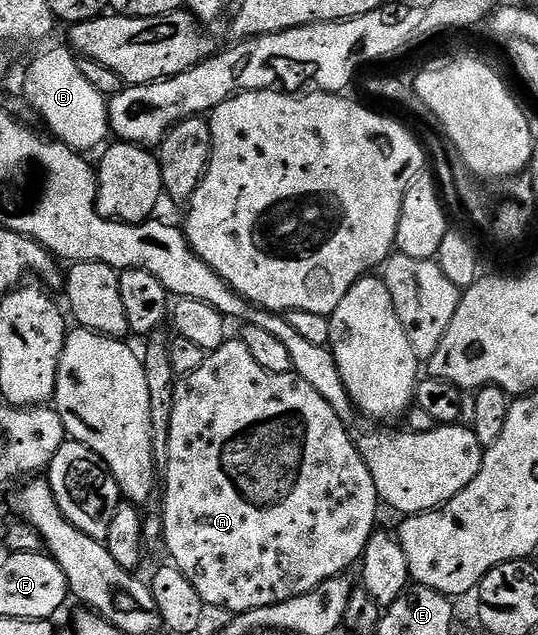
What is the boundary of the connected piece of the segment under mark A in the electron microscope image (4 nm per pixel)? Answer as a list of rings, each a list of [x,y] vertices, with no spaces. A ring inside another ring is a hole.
[[[242,339],[227,340],[220,349],[204,356],[201,367],[197,367],[197,371],[193,371],[188,377],[178,378],[173,399],[173,419],[169,427],[169,455],[165,472],[167,472],[167,494],[164,495],[163,506],[161,506],[163,514],[162,544],[167,545],[167,553],[172,557],[168,558],[173,562],[175,568],[183,572],[185,579],[189,579],[189,583],[193,583],[193,587],[197,587],[197,595],[201,595],[204,605],[225,607],[233,615],[253,611],[257,607],[273,607],[273,603],[285,603],[285,599],[297,599],[299,595],[313,591],[313,587],[325,583],[325,579],[344,576],[348,571],[351,571],[347,569],[353,568],[354,565],[356,568],[357,563],[362,562],[363,552],[367,550],[369,539],[377,531],[375,520],[379,517],[379,509],[381,510],[379,492],[373,483],[373,475],[369,471],[369,467],[363,461],[363,456],[359,454],[359,448],[355,446],[352,430],[341,423],[337,411],[333,411],[333,407],[329,407],[329,403],[325,403],[325,399],[321,399],[319,392],[313,391],[313,387],[309,387],[309,383],[305,383],[305,379],[301,379],[295,372],[270,373],[265,371],[265,367],[261,367],[261,363],[257,363],[257,359],[253,359],[253,355],[249,355],[249,347],[245,347]]]

